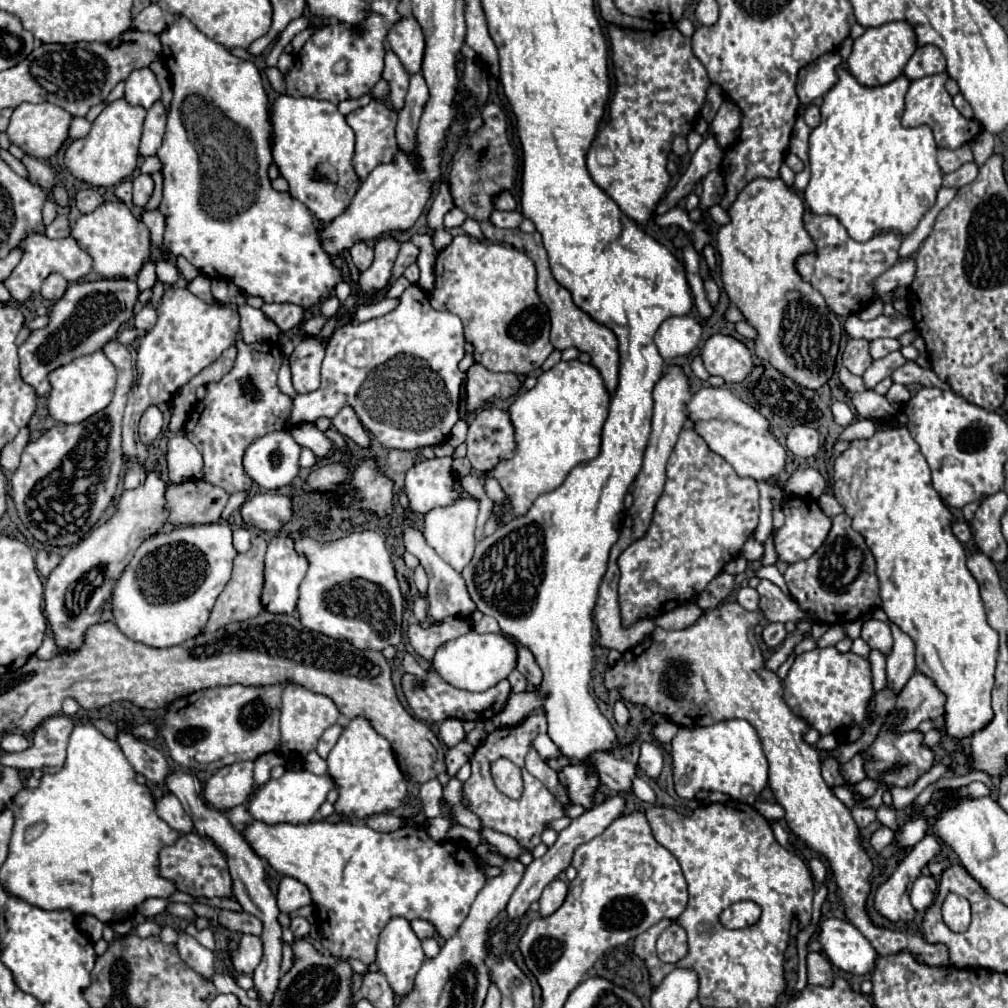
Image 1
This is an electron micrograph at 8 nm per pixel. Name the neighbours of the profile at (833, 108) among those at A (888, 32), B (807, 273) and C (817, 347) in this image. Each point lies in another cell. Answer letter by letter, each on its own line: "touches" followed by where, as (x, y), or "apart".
A: touches (869, 86)
B: touches (847, 231)
C: touches (804, 201)

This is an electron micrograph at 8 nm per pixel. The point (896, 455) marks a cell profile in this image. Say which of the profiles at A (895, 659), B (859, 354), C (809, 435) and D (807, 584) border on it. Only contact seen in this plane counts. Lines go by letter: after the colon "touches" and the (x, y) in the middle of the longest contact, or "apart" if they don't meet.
A: touches (911, 640)
B: apart
C: apart
D: touches (871, 552)

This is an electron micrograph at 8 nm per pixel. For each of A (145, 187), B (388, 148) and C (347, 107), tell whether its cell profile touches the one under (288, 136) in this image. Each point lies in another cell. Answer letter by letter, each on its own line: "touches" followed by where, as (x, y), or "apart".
A: apart
B: touches (354, 148)
C: touches (340, 112)

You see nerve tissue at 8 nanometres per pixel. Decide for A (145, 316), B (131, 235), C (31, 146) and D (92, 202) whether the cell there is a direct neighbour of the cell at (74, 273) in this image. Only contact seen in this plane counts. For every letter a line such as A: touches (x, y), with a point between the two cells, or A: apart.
A: apart
B: touches (83, 249)
C: apart
D: apart

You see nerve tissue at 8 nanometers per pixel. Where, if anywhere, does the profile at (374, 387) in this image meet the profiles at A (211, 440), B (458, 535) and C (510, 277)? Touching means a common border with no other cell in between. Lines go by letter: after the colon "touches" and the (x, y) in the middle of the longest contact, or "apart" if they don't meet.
A: touches (288, 413)
B: apart
C: touches (449, 312)

